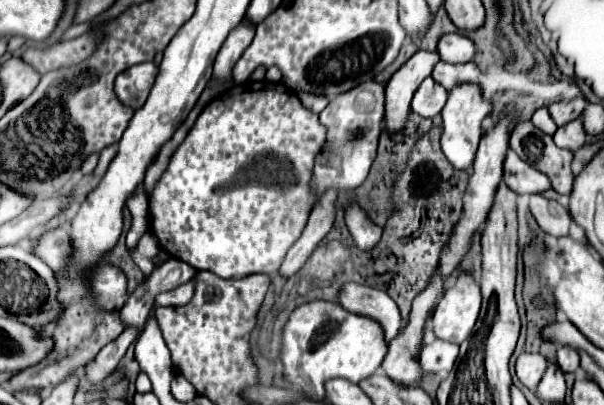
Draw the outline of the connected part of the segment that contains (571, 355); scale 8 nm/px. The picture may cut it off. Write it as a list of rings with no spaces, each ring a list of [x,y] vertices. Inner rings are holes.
[[[557,347],[557,363],[565,373],[575,373],[579,369],[579,355],[575,349]]]

